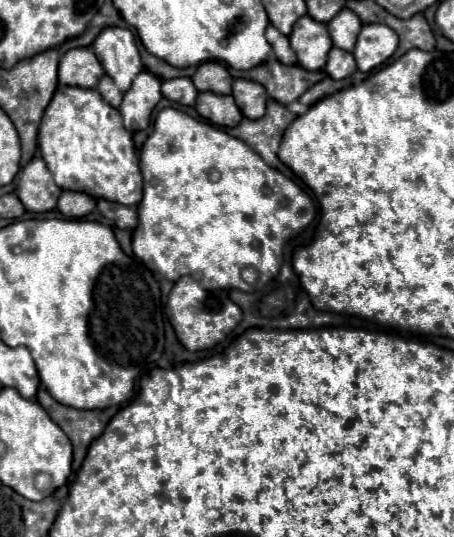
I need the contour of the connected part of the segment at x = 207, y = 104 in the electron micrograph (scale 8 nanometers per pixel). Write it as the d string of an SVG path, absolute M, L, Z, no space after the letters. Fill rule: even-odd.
M201 92L197 96L197 112L217 126L235 126L241 122L243 114L239 112L233 96L221 96L213 92Z

